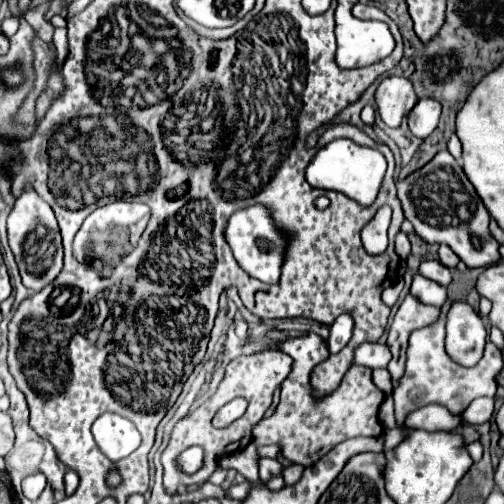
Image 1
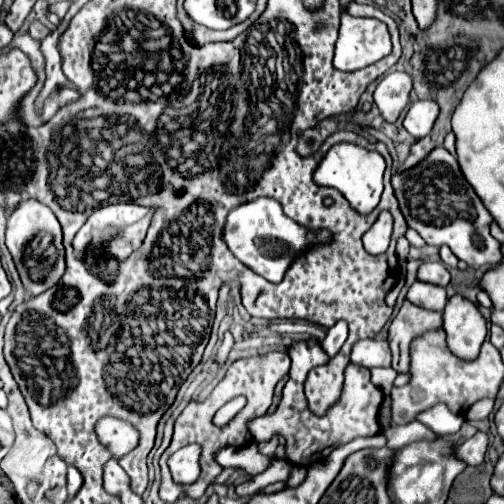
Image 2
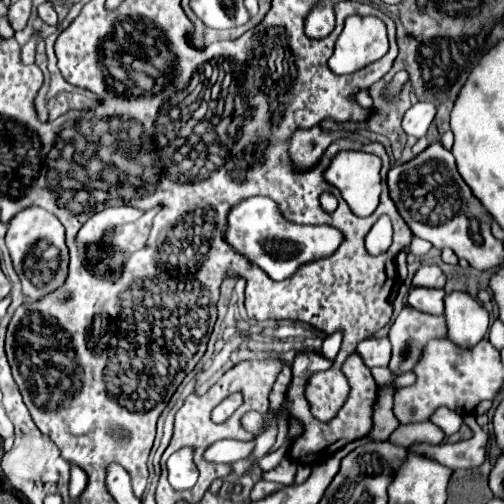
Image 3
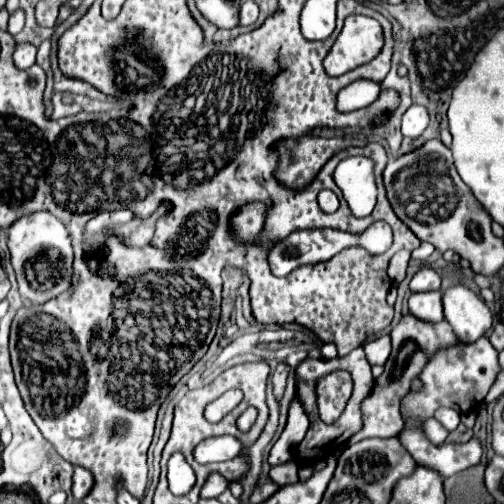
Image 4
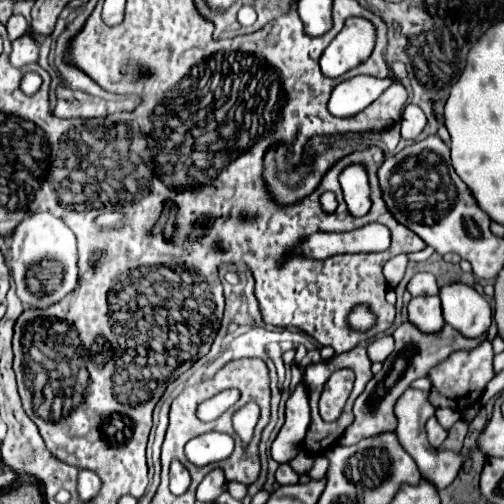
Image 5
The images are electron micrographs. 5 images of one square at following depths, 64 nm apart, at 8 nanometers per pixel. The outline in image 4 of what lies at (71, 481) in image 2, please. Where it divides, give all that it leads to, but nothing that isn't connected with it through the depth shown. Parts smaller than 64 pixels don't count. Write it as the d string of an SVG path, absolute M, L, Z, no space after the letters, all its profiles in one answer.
M76 466L76 468L74 468L71 489L74 500L80 502L90 488L92 488L92 474L90 474L88 470L84 470L82 466Z

